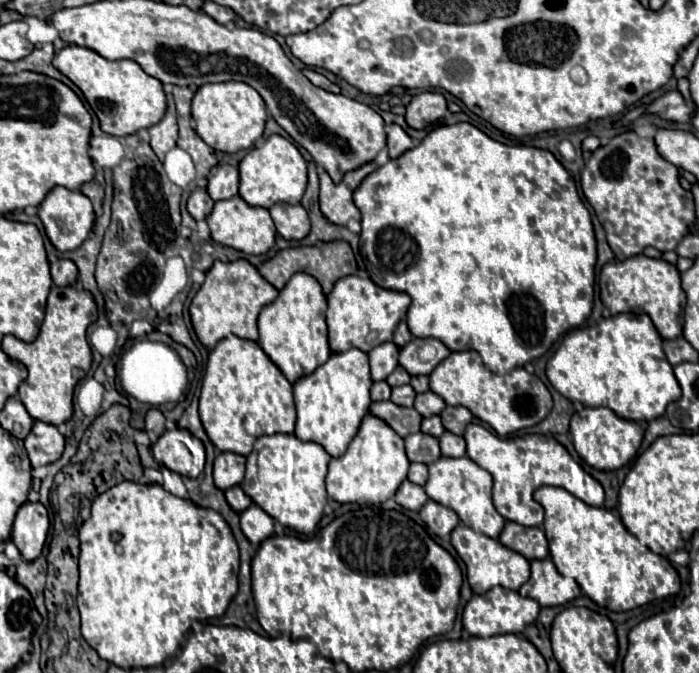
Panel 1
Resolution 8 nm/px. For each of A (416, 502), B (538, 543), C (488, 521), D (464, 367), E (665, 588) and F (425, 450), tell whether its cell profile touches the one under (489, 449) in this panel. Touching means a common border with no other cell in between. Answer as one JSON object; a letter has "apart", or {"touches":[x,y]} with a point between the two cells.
{"A":"apart","B":{"touches":[523,525]},"C":{"touches":[492,485]},"D":{"touches":[499,435]},"E":{"touches":[567,491]},"F":"apart"}

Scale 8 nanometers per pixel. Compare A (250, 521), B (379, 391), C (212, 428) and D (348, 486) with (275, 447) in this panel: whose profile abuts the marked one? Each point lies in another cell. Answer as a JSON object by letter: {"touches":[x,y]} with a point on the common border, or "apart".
{"A":{"touches":[266,513]},"B":"apart","C":{"touches":[267,435]},"D":{"touches":[325,478]}}

